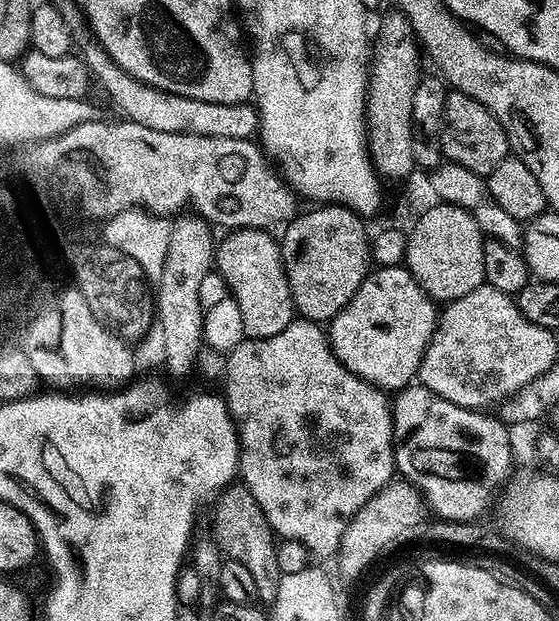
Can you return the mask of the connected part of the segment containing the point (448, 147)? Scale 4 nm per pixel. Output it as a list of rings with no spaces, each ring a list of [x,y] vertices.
[[[457,89],[446,96],[440,142],[442,154],[449,162],[464,165],[464,169],[472,169],[472,173],[483,177],[490,175],[492,169],[496,169],[496,165],[511,154],[510,143],[506,140],[506,131],[500,121],[496,121],[496,117],[492,117],[492,113],[484,109],[480,101]]]

